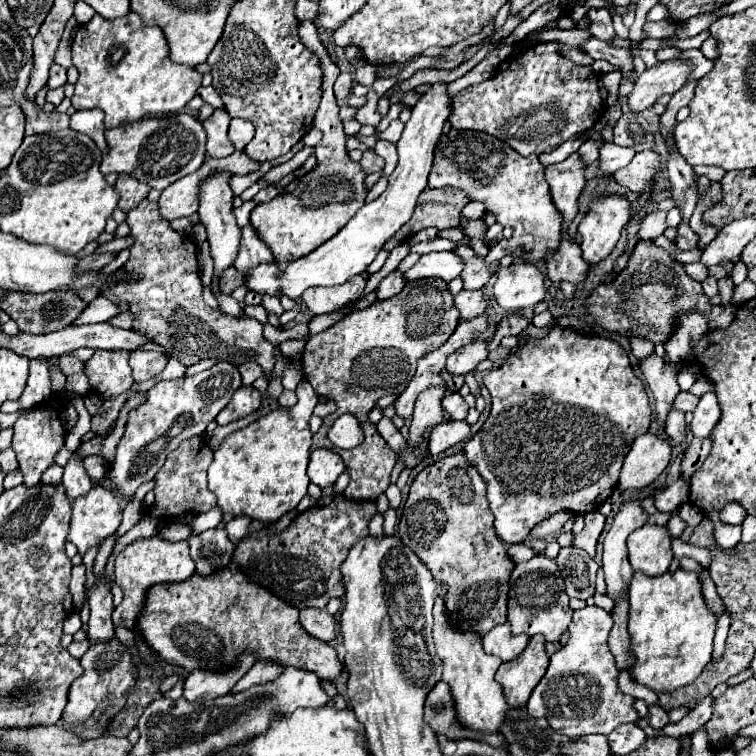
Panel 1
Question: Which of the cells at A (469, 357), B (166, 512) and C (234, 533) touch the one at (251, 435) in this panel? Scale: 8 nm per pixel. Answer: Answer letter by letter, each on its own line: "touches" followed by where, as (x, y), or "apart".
A: apart
B: touches (207, 481)
C: touches (244, 515)

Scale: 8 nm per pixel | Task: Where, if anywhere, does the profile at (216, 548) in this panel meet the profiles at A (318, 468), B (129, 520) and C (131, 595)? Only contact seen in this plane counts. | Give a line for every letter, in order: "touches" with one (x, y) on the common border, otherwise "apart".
A: apart
B: apart
C: touches (190, 555)

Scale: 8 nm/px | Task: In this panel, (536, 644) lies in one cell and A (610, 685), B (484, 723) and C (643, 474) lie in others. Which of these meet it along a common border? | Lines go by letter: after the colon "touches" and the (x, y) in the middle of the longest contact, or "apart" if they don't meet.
A: touches (539, 681)
B: touches (500, 685)
C: apart

